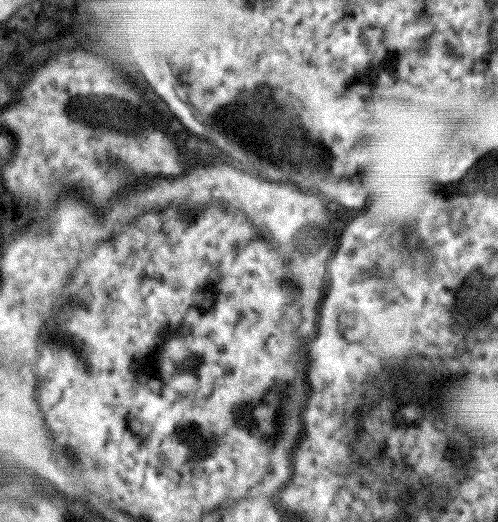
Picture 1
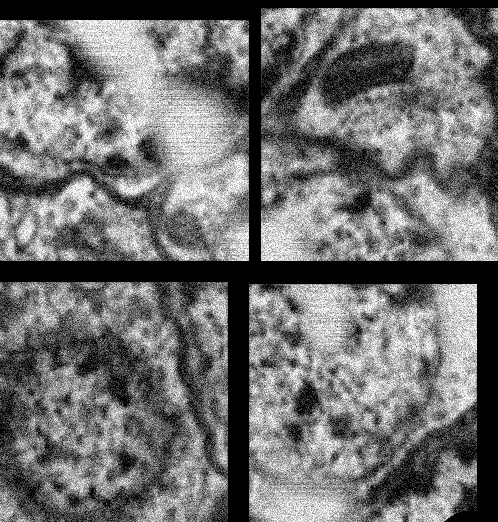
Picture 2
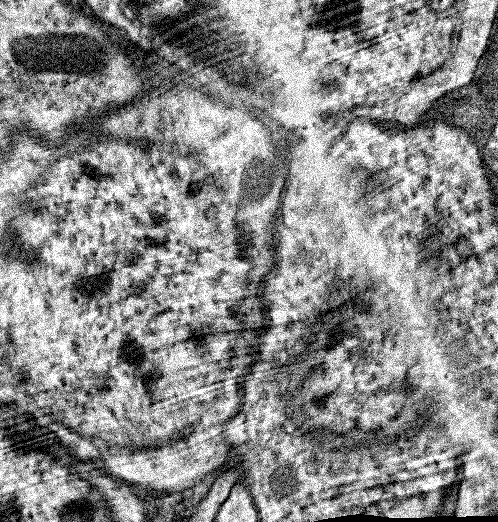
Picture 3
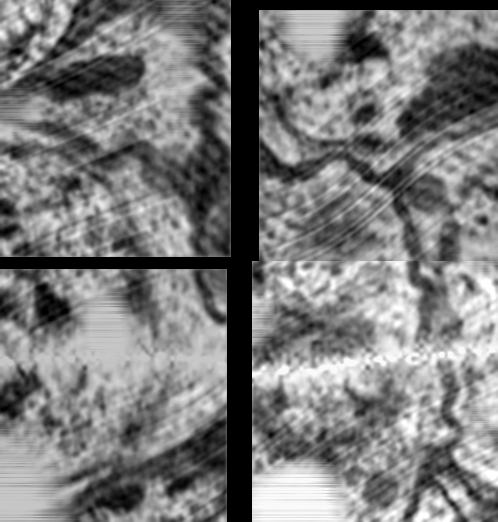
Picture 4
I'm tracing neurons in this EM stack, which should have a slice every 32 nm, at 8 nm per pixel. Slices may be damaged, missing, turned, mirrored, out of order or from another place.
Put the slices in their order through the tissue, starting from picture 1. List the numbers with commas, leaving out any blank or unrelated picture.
1, 4, 3, 2

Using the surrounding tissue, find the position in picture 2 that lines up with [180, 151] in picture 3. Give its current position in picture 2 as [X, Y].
[268, 181]

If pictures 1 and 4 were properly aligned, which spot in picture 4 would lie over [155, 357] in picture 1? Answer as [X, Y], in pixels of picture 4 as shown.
[43, 299]

